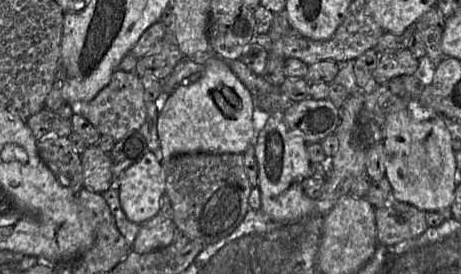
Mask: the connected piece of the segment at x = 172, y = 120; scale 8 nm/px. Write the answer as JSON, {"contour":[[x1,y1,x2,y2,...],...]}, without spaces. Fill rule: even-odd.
{"contour":[[218,56,211,57,204,68,204,75,197,82,179,85,169,95,157,120,161,161,168,161,180,154,243,154,254,136,254,101,249,90,231,70,229,62]]}

